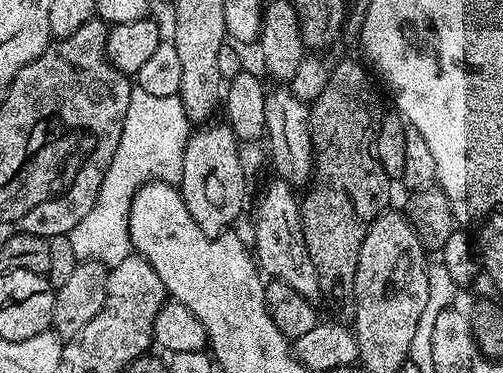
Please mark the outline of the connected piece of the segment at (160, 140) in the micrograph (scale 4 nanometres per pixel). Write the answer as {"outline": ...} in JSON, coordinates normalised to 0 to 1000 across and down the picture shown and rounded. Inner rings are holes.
{"outline":[[[266,231],[258,239],[254,263],[254,306],[247,306],[247,349],[239,359],[239,381],[231,391],[231,413],[223,413],[223,434],[203,480],[203,496],[195,512],[191,542],[167,584],[135,627],[143,649],[143,670],[155,700],[189,697],[213,713],[225,713],[247,702],[247,692],[262,684],[258,651],[258,544],[284,493],[296,493],[302,483],[324,483],[330,493],[352,496],[362,480],[362,448],[366,445],[366,402],[370,381],[378,370],[382,335],[370,314],[370,298],[356,257],[316,263],[310,252],[294,252],[294,241]]]}

